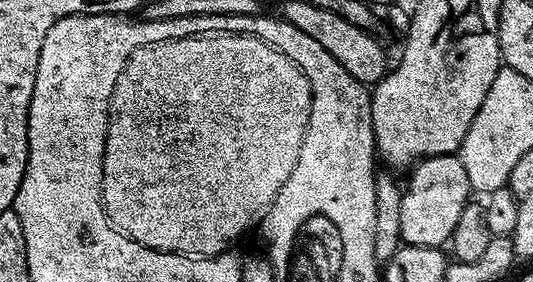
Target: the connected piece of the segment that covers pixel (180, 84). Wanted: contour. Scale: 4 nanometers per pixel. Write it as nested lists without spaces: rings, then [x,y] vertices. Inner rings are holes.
[[[209,34],[206,36],[187,36],[186,38],[178,38],[177,40],[163,40],[162,42],[154,42],[142,46],[138,50],[134,50],[130,54],[130,58],[126,62],[126,66],[122,66],[122,74],[118,74],[118,82],[114,86],[114,94],[112,101],[108,107],[108,133],[106,134],[106,142],[104,143],[104,165],[102,166],[102,190],[100,191],[100,199],[104,202],[104,212],[108,216],[108,220],[117,228],[124,236],[128,236],[134,242],[138,242],[147,248],[153,248],[159,252],[179,252],[181,256],[219,256],[227,253],[228,248],[242,234],[246,233],[248,228],[252,228],[261,223],[263,217],[268,215],[268,208],[272,205],[274,197],[277,196],[278,190],[282,190],[282,186],[286,182],[286,178],[290,178],[290,170],[294,170],[294,166],[298,162],[298,154],[302,150],[302,138],[306,134],[306,126],[310,118],[310,110],[312,109],[312,91],[310,90],[310,82],[306,78],[306,74],[302,74],[302,70],[296,63],[289,58],[285,52],[281,52],[279,48],[274,48],[265,40],[259,40],[257,36],[229,36],[227,34]],[[184,234],[188,238],[188,242],[192,242],[190,246],[186,246],[184,242]]]

